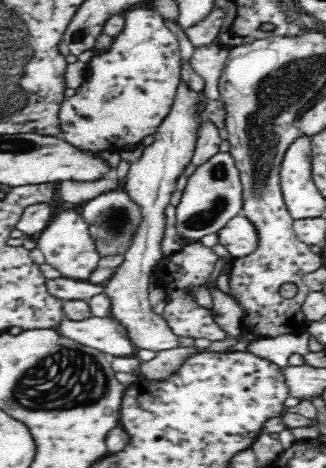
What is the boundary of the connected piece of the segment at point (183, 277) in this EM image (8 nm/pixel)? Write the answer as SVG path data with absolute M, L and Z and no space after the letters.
M196 241L188 243L181 251L171 257L161 258L153 270L153 275L164 286L168 302L163 311L164 318L173 332L178 336L190 338L208 338L212 342L226 340L228 333L215 321L215 316L210 309L197 305L191 298L190 286L193 284L205 284L207 278L214 272L214 266L218 262L218 255L212 247L206 247Z

